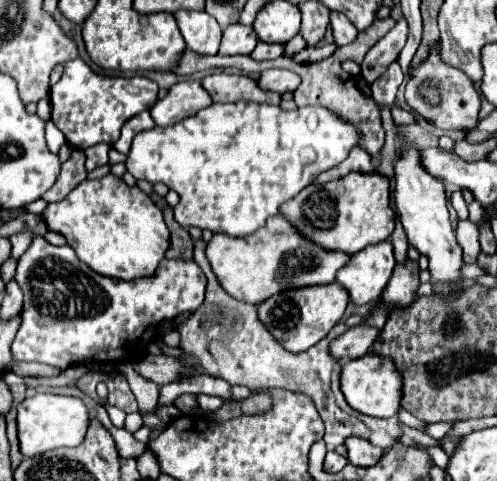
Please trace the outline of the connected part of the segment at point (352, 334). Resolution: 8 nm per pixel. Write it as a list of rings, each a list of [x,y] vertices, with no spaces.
[[[359,324],[355,328],[349,328],[345,334],[341,334],[331,344],[331,354],[335,358],[361,358],[367,354],[373,346],[373,342],[379,338],[379,328]]]

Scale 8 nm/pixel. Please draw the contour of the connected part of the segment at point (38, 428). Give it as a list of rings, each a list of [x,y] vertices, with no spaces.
[[[35,394],[25,398],[17,406],[17,428],[23,456],[37,456],[47,450],[55,450],[61,446],[79,446],[85,438],[89,426],[89,412],[81,398],[73,396],[57,396],[57,394]]]

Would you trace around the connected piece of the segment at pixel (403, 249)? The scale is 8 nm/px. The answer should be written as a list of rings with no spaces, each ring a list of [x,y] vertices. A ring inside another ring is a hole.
[[[397,220],[397,226],[391,234],[391,244],[393,244],[393,250],[395,250],[395,260],[399,264],[403,264],[407,260],[407,240],[403,236],[403,226],[399,224],[399,220]]]

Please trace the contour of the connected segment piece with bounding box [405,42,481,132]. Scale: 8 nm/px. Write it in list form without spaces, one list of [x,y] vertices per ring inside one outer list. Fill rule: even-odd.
[[[435,42],[431,48],[429,48],[429,54],[427,58],[413,70],[407,86],[405,86],[405,100],[411,108],[411,112],[415,112],[417,116],[425,118],[427,122],[431,122],[433,126],[441,128],[441,130],[453,130],[453,132],[463,132],[463,130],[471,130],[477,126],[479,122],[479,106],[481,106],[481,96],[479,92],[475,90],[473,82],[469,76],[465,76],[465,72],[457,70],[457,68],[451,68],[449,64],[443,62],[441,58],[441,44]],[[423,80],[431,80],[435,84],[441,84],[441,104],[439,108],[431,108],[429,104],[425,104],[417,92],[417,86],[423,82]]]

